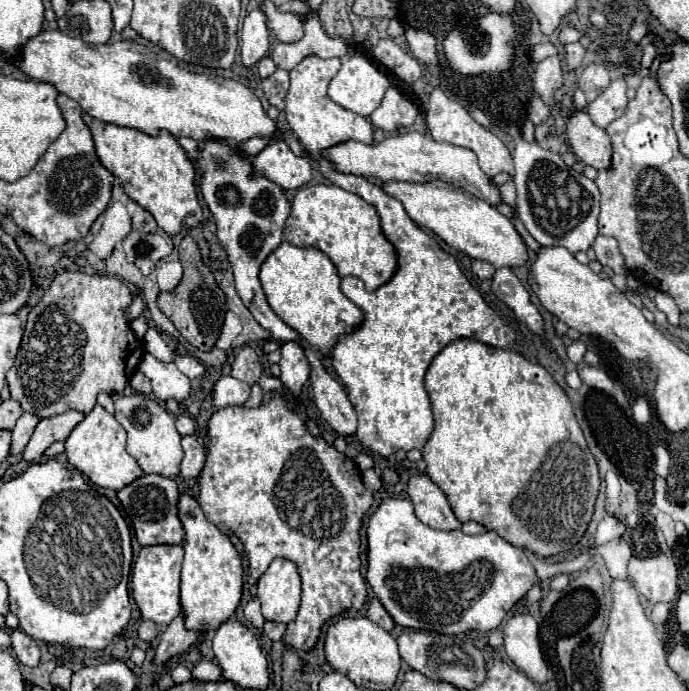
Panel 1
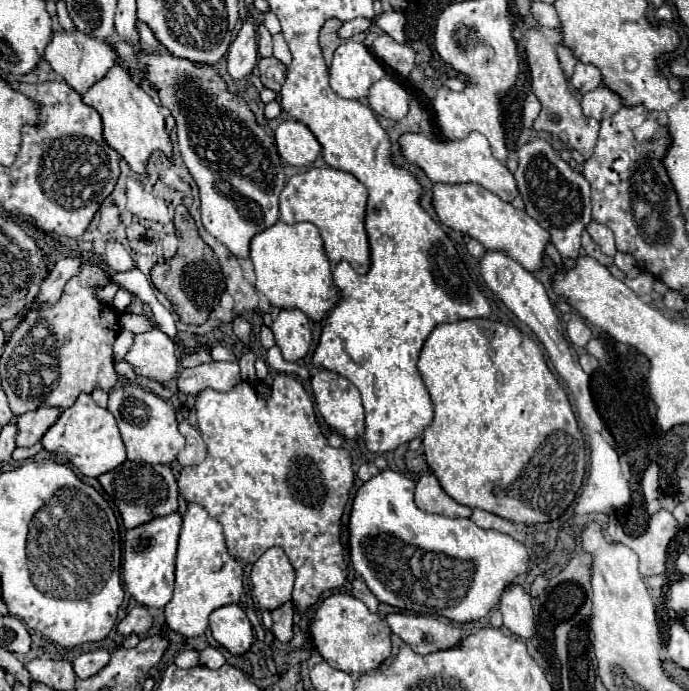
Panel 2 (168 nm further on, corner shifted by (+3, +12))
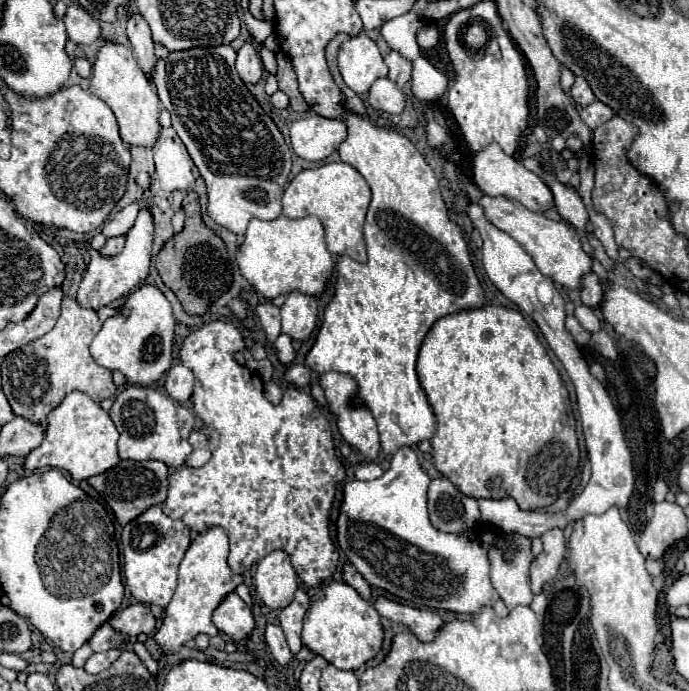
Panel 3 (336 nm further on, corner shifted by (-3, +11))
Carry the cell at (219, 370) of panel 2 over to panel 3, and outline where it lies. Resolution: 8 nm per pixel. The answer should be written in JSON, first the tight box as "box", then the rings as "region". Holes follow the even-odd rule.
{"box":[165,365,195,403],"region":[[[173,365],[167,371],[165,389],[175,401],[179,401],[179,403],[189,401],[189,397],[193,393],[193,387],[195,387],[195,375],[191,373],[191,369],[187,369],[183,365]]]}

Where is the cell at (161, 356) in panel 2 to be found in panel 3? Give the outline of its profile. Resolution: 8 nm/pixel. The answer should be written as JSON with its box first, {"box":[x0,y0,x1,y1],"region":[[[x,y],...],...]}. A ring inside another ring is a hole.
{"box":[91,285,175,385],"region":[[[151,285],[137,287],[127,303],[123,313],[109,317],[103,323],[103,329],[91,343],[91,355],[105,369],[119,369],[131,385],[153,385],[159,381],[167,369],[173,365],[173,339],[175,339],[175,319],[171,305],[165,295]]]}

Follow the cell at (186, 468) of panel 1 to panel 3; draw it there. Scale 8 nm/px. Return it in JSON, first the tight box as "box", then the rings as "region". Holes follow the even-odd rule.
{"box":[187,431,211,467],"region":[[[191,431],[189,443],[193,447],[193,453],[187,459],[189,467],[201,467],[211,459],[211,439],[203,431]]]}

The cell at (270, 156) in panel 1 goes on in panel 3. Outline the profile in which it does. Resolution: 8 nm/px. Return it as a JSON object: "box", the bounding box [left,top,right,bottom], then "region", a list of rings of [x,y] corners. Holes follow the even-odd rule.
{"box":[289,115,347,161],"region":[[[311,115],[289,127],[293,151],[305,161],[323,161],[347,137],[343,121]]]}

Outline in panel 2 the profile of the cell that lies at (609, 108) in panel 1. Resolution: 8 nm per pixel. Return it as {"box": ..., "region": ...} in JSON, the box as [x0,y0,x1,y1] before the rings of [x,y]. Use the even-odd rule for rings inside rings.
{"box":[581,86,621,120],"region":[[[599,86],[593,92],[583,94],[581,108],[583,108],[585,116],[595,118],[595,120],[605,120],[621,108],[621,100],[617,100],[617,96],[613,96],[613,92],[609,92],[609,88]]]}

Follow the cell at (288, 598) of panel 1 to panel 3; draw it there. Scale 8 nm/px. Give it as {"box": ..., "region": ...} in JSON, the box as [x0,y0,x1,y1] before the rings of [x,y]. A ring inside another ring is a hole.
{"box":[255,551,297,609],"region":[[[271,551],[259,561],[255,571],[255,591],[271,609],[283,609],[293,601],[297,591],[297,573],[283,551]]]}

